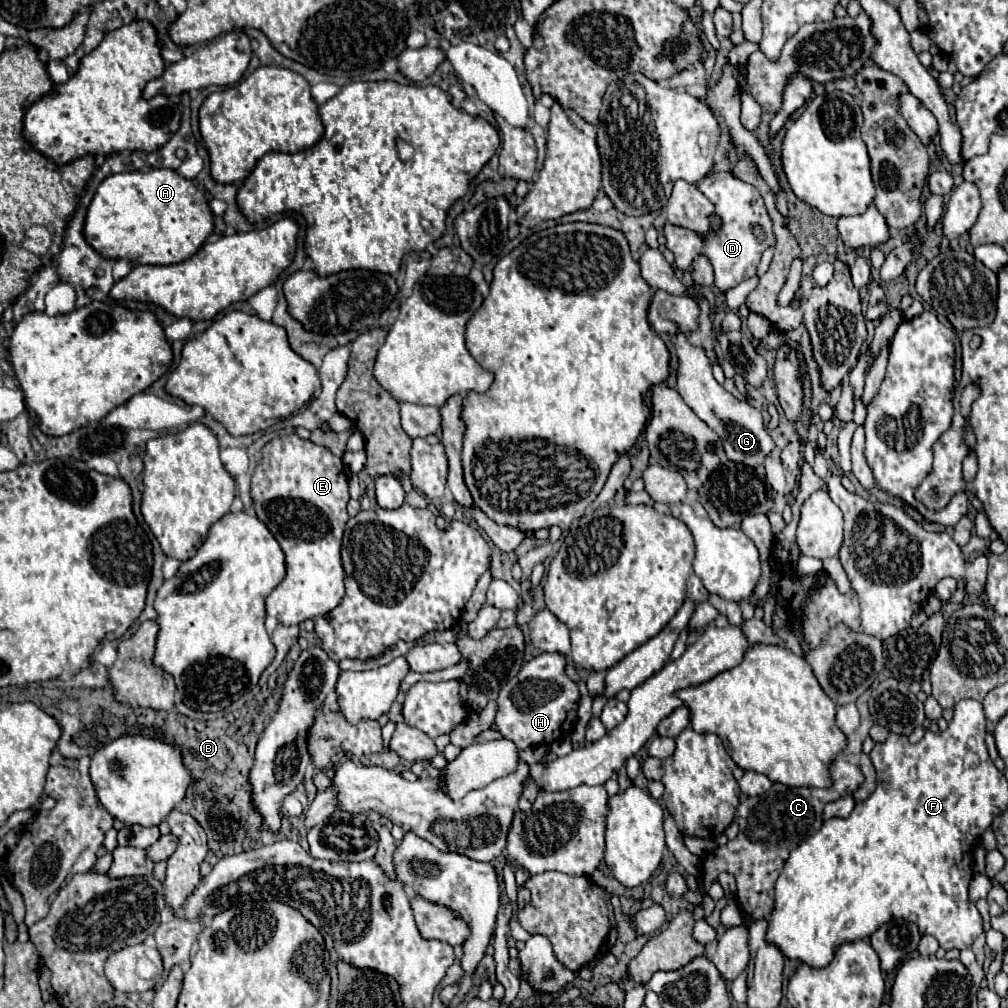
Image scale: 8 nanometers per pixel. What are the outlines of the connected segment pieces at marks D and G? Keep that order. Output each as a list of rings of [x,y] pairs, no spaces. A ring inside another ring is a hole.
[[[711,173],[705,179],[701,179],[699,189],[715,205],[715,213],[721,219],[721,227],[717,231],[711,231],[707,239],[701,239],[697,233],[689,231],[689,229],[675,227],[675,225],[667,223],[665,225],[665,239],[667,239],[665,245],[675,255],[675,265],[683,271],[689,269],[693,257],[707,255],[713,263],[713,269],[715,269],[715,285],[721,291],[727,291],[731,287],[737,287],[743,279],[749,279],[755,275],[755,269],[761,261],[761,253],[767,247],[775,245],[773,223],[767,215],[761,193],[753,185],[737,179],[733,173]],[[755,223],[759,223],[765,229],[765,237],[767,237],[765,243],[759,243],[751,233]]]
[[[675,335],[675,349],[679,357],[679,375],[677,375],[677,393],[683,397],[683,401],[701,417],[721,439],[725,445],[725,453],[731,461],[743,463],[749,469],[757,469],[765,465],[765,459],[775,449],[773,439],[769,437],[767,429],[763,427],[761,413],[751,407],[747,401],[737,399],[729,391],[725,391],[711,375],[709,359],[705,357],[703,349],[693,347],[687,343],[685,335]]]

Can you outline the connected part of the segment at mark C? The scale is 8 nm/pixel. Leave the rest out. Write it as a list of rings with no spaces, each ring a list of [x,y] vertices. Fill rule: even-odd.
[[[843,759],[833,761],[831,789],[813,789],[813,787],[785,787],[781,783],[773,783],[769,793],[761,797],[747,797],[739,803],[735,811],[735,819],[739,823],[737,839],[719,847],[713,855],[703,861],[701,881],[709,889],[721,871],[733,873],[737,881],[737,901],[739,907],[749,919],[765,919],[773,909],[773,885],[777,873],[781,873],[785,859],[791,849],[795,849],[807,835],[817,833],[823,825],[823,807],[829,801],[837,801],[841,797],[853,795],[863,783],[863,773],[859,765],[851,765]],[[717,857],[717,861],[715,861]]]

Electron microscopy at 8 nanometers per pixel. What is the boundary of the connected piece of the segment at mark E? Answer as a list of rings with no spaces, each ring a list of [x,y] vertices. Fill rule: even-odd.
[[[297,435],[277,437],[261,453],[263,461],[251,481],[255,515],[269,525],[287,561],[285,579],[267,597],[267,615],[277,617],[283,625],[299,625],[333,611],[345,597],[341,539],[349,519],[347,471],[341,457]]]

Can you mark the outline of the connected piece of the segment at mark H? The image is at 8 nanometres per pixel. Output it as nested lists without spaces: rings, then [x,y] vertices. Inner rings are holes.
[[[541,653],[523,665],[521,673],[501,689],[497,703],[499,711],[493,727],[503,733],[505,739],[513,741],[517,749],[527,749],[531,745],[549,745],[573,731],[577,707],[579,707],[579,687],[567,675],[567,657],[561,653]]]

